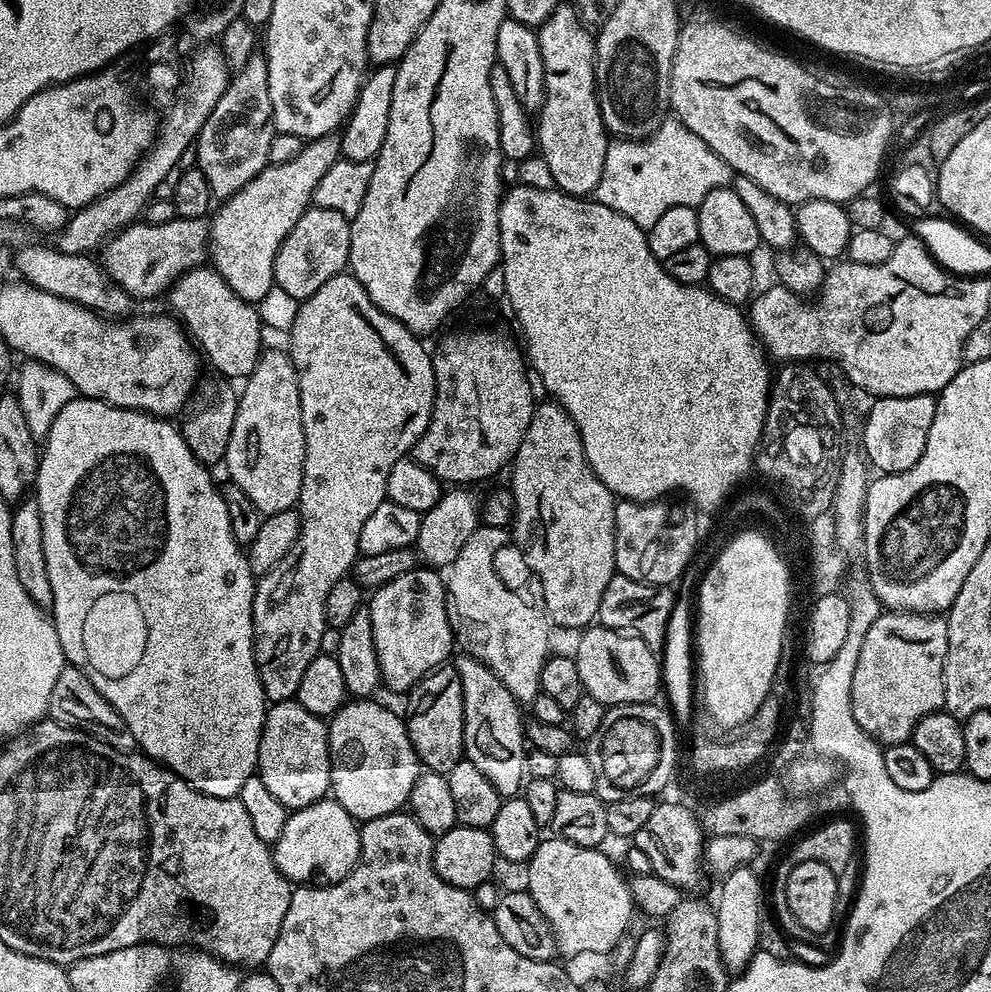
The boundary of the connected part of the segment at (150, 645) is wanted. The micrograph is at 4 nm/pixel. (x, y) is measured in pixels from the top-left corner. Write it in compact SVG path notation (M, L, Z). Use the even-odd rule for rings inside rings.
M77 398L58 410L48 437L42 442L34 499L42 514L42 550L46 554L46 571L50 574L52 591L50 615L56 626L58 642L62 642L65 661L71 667L82 670L98 694L114 706L143 755L178 774L204 796L236 798L246 778L257 775L256 763L266 711L266 697L256 669L252 638L252 607L257 577L252 575L245 549L230 530L226 504L222 502L217 481L212 481L208 472L211 471L194 458L194 454L190 454L190 446L186 446L175 423L147 412L133 412L131 408L114 408L102 400Z

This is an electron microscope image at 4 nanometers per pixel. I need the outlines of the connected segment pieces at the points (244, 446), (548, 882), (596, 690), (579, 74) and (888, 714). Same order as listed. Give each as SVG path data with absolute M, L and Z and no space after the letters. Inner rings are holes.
M272 348L261 351L256 369L243 381L245 392L239 393L238 414L234 418L234 430L230 446L226 450L223 463L228 464L231 483L245 493L254 506L262 509L264 516L278 514L281 509L295 509L298 493L302 490L302 470L304 469L304 431L302 430L302 410L300 397L296 391L296 371L292 357L287 351L282 353Z
M559 838L541 839L538 850L527 861L528 884L526 891L534 898L538 910L552 924L556 946L561 957L584 956L587 952L611 953L617 942L629 931L634 905L629 881L612 865L610 857L600 848L583 848L574 842Z
M589 626L579 633L580 641L576 644L574 659L578 666L578 678L582 682L585 693L606 706L613 704L646 704L657 699L661 683L661 661L657 653L646 642L642 642L639 636L627 632L617 632L615 628L603 626Z
M561 6L555 8L548 21L538 29L544 67L544 104L538 113L540 124L538 120L534 131L539 155L550 170L553 185L571 196L588 198L595 193L602 178L602 166L606 162L610 133L602 122L596 97L596 41L593 33L588 33L584 27L585 21L578 15L575 7Z
M881 611L880 617L864 636L862 650L858 653L858 666L854 666L852 709L858 726L884 746L911 741L914 726L926 714L944 708L944 663L947 657L948 622L943 615Z

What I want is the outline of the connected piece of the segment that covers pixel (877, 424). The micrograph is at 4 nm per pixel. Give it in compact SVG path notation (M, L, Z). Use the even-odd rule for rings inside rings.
M935 395L927 396L882 396L871 401L872 409L864 420L864 448L863 455L867 463L877 473L891 474L894 472L905 472L922 458L922 450L926 450L926 438L930 438L930 426L934 426L934 414L936 413Z

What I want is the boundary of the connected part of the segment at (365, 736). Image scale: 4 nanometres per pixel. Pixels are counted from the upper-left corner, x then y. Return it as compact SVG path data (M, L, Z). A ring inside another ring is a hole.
M356 698L339 708L327 721L330 762L332 763L331 795L358 822L382 818L405 807L420 777L422 765L416 757L414 746L408 737L408 725L388 708L375 704L372 698Z

